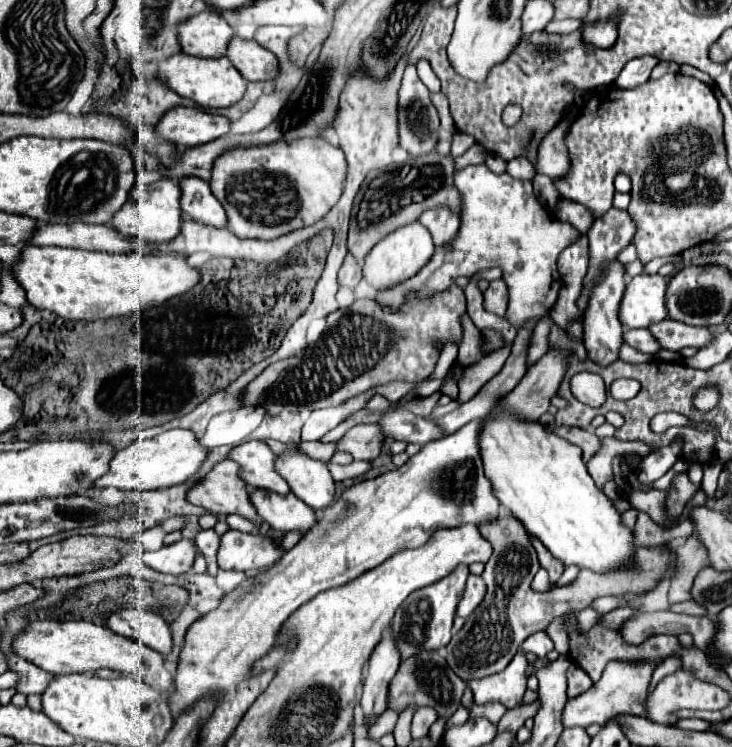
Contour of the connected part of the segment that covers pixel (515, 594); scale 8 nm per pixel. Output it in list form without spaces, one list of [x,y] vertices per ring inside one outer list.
[[[506,516],[490,524],[480,526],[480,534],[492,544],[494,552],[486,562],[482,580],[486,582],[486,598],[470,614],[458,634],[452,636],[446,646],[446,662],[464,682],[478,680],[496,672],[502,672],[520,644],[534,632],[546,630],[546,626],[566,612],[580,612],[588,608],[600,596],[626,596],[644,594],[654,590],[670,574],[672,558],[668,556],[668,546],[662,548],[636,548],[634,550],[634,570],[612,570],[610,574],[594,574],[592,570],[580,570],[578,578],[564,587],[555,587],[549,592],[534,592],[530,582],[538,572],[540,564],[536,550],[532,548],[526,528],[514,518]]]

